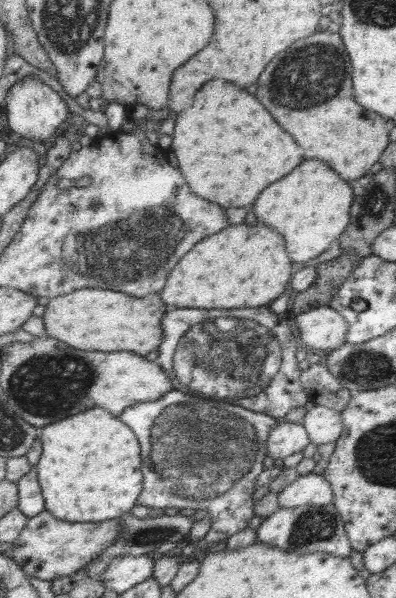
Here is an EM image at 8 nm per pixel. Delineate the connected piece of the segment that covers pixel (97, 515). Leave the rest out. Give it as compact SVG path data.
M94 407L62 419L59 423L43 426L39 436L43 450L38 464L34 467L44 498L44 509L54 517L70 523L106 522L106 520L121 518L138 504L136 501L143 487L143 475L140 473L140 445L134 432L130 431L130 427L122 423L118 416L108 410Z

